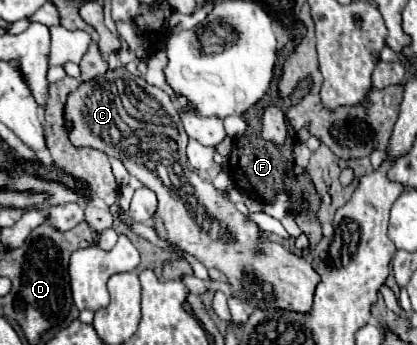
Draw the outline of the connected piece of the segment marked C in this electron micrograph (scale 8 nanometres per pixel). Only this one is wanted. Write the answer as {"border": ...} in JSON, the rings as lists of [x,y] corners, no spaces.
{"border":[[[124,67],[108,69],[104,75],[80,83],[80,87],[68,95],[64,105],[64,121],[68,125],[68,137],[74,145],[92,147],[106,153],[108,157],[120,159],[132,177],[154,189],[158,195],[158,209],[154,213],[154,229],[158,237],[196,257],[204,265],[218,265],[218,271],[228,277],[236,297],[244,305],[252,309],[286,309],[294,313],[310,313],[314,289],[318,285],[318,273],[314,271],[312,263],[308,259],[296,257],[278,243],[262,243],[260,229],[246,221],[244,213],[240,213],[220,191],[216,191],[210,181],[200,179],[196,171],[188,169],[188,135],[182,129],[174,101],[162,89],[146,83],[142,77],[132,75]]]}

